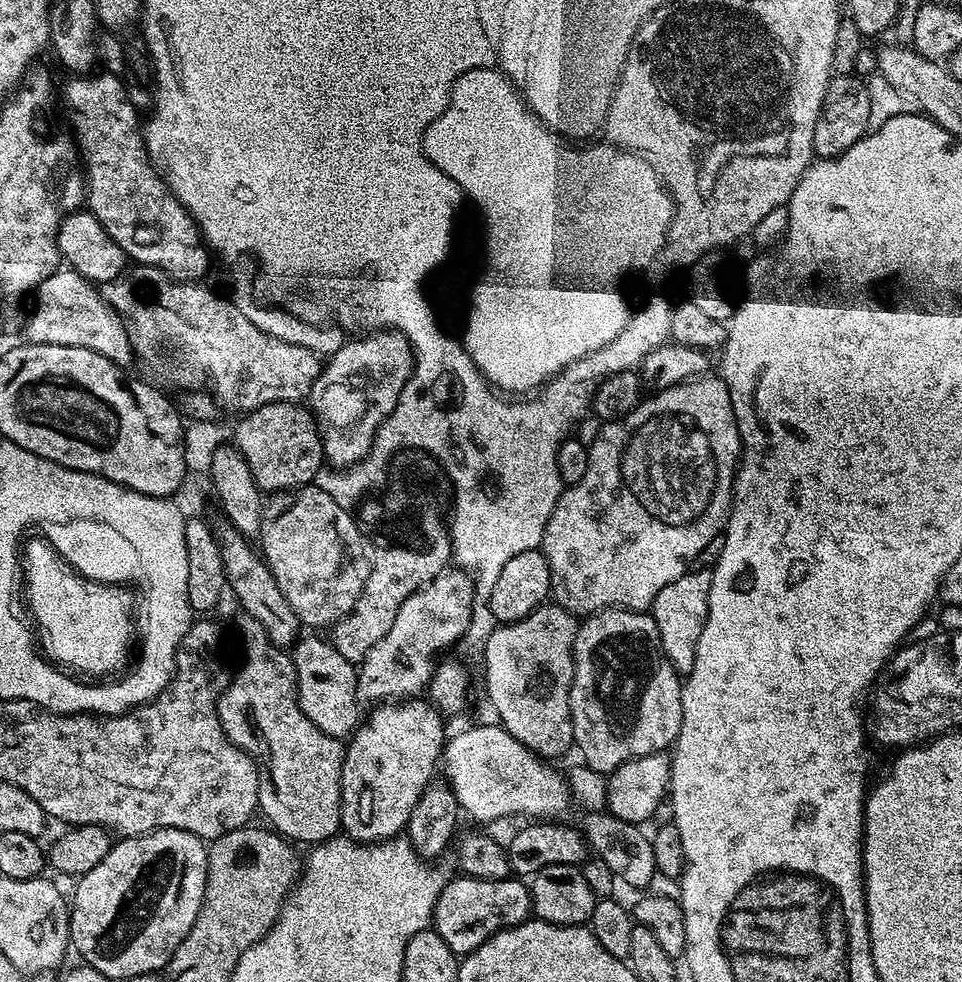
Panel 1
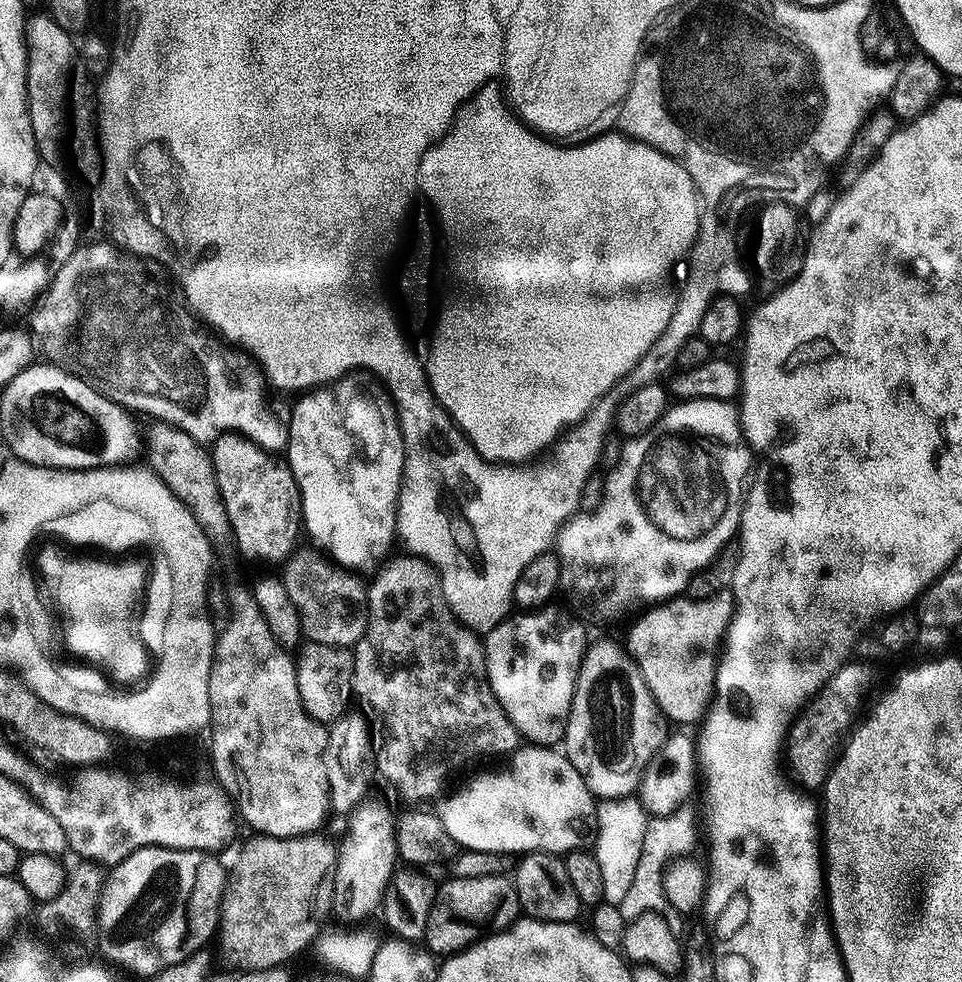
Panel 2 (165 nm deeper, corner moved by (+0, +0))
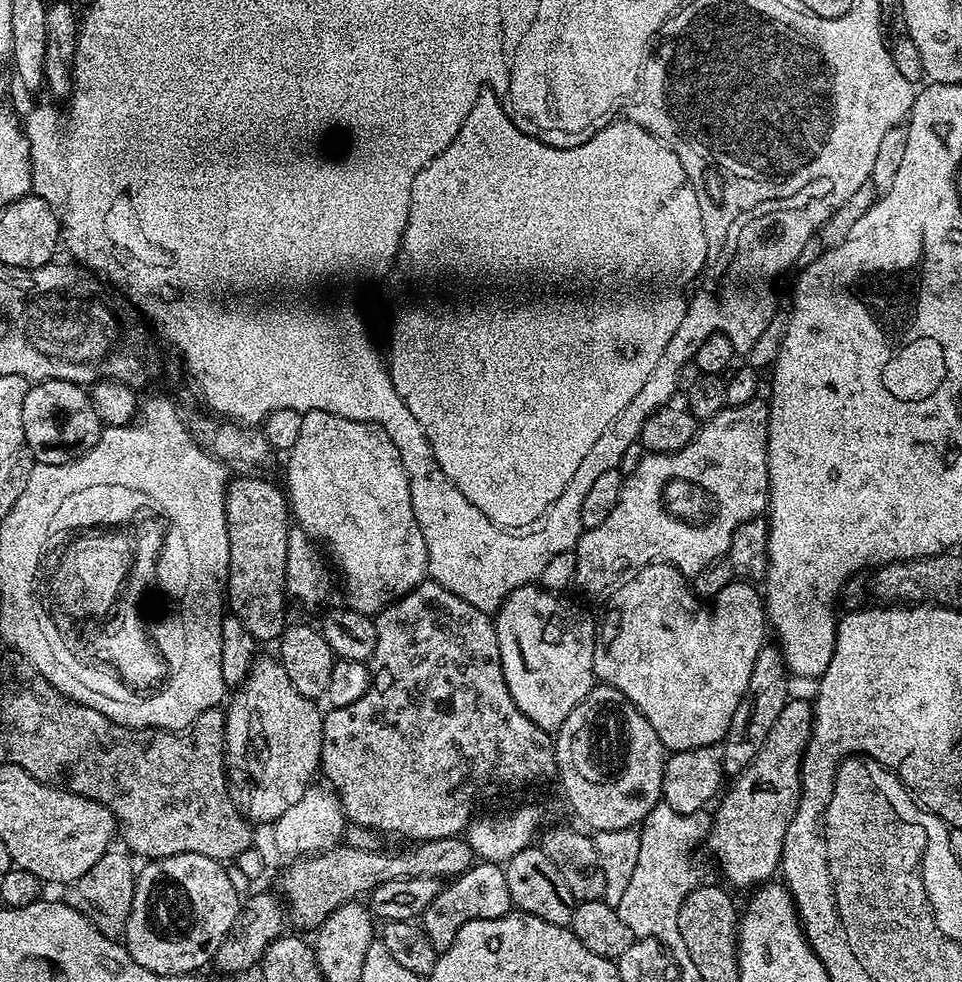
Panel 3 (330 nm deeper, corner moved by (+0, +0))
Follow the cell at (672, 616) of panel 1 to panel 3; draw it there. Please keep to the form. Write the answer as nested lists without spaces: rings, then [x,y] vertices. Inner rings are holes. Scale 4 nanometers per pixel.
[[[648,564],[646,567],[639,569],[635,574],[629,575],[626,582],[621,583],[619,587],[611,593],[612,596],[612,613],[608,616],[608,624],[612,627],[612,637],[609,638],[608,644],[601,643],[596,649],[596,674],[601,681],[607,682],[613,688],[617,688],[621,694],[631,702],[654,726],[658,738],[664,743],[665,749],[669,753],[685,752],[695,748],[710,748],[719,745],[724,736],[728,733],[730,722],[738,710],[738,706],[748,695],[750,686],[750,674],[754,670],[754,662],[758,658],[760,649],[765,647],[764,628],[766,632],[766,604],[756,593],[756,588],[752,582],[737,582],[728,584],[718,593],[711,601],[712,608],[703,608],[701,601],[694,595],[691,587],[686,583],[685,577],[681,576],[677,568],[671,564]]]

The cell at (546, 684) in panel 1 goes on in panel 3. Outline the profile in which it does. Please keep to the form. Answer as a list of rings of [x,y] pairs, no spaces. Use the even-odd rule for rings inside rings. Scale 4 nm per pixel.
[[[530,583],[511,592],[511,594],[505,598],[503,604],[500,605],[494,616],[496,637],[498,638],[498,650],[500,651],[500,661],[502,662],[502,674],[506,678],[506,686],[510,690],[510,694],[514,698],[518,710],[522,710],[522,714],[526,714],[526,718],[530,718],[530,722],[534,722],[543,732],[549,734],[555,733],[563,726],[566,722],[566,718],[570,718],[574,706],[578,706],[583,702],[586,698],[586,694],[590,694],[590,690],[598,680],[596,674],[596,649],[598,647],[596,628],[592,625],[592,620],[586,613],[579,612],[570,601],[564,599],[568,598],[554,592],[547,592],[544,588],[537,586],[535,583]]]

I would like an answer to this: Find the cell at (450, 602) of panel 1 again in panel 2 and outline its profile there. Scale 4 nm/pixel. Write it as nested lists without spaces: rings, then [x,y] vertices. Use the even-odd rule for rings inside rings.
[[[350,710],[329,727],[323,765],[326,766],[330,806],[334,812],[347,815],[365,799],[372,772],[374,776],[376,770],[376,753],[376,742],[372,740],[370,726],[362,713]]]

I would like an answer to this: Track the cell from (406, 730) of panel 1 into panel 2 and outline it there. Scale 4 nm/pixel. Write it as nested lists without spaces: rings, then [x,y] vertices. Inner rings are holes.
[[[365,798],[353,808],[347,817],[348,833],[344,841],[339,841],[336,853],[336,877],[332,891],[332,906],[335,915],[346,920],[360,922],[376,908],[381,907],[382,901],[393,883],[392,871],[398,863],[396,847],[397,817],[380,800]]]

